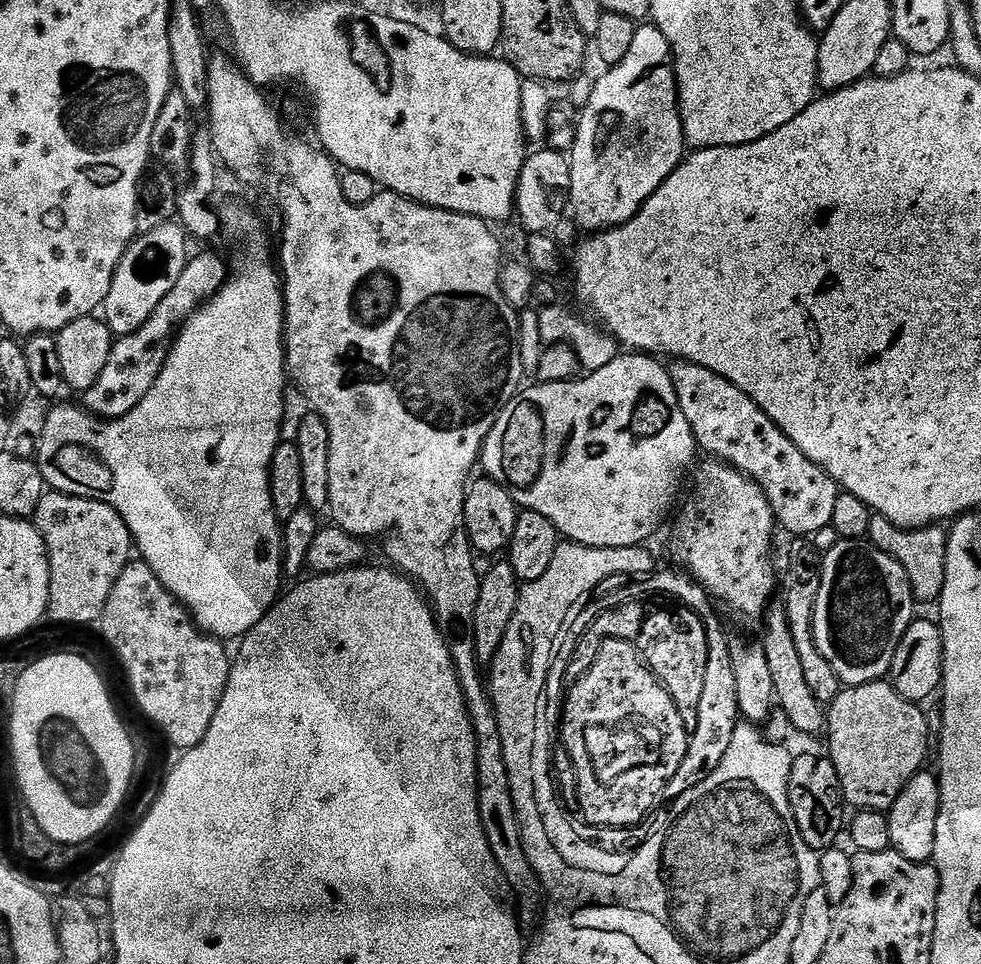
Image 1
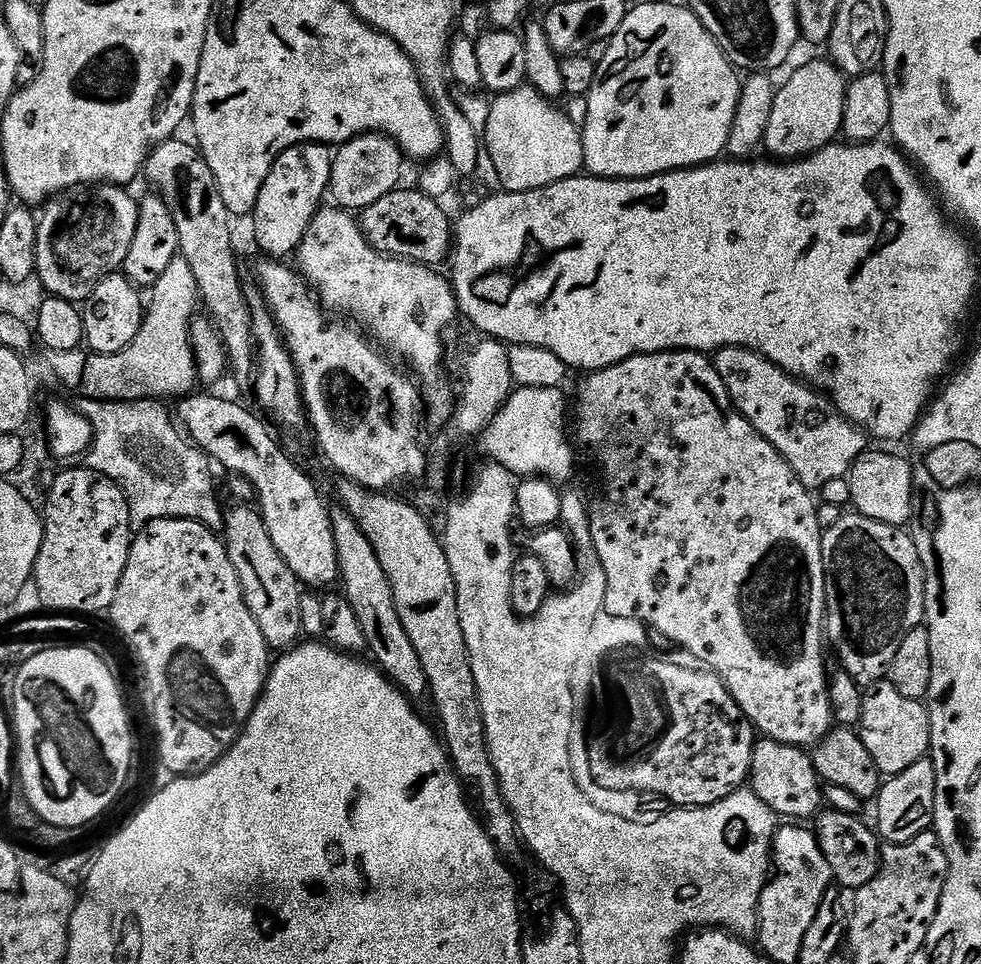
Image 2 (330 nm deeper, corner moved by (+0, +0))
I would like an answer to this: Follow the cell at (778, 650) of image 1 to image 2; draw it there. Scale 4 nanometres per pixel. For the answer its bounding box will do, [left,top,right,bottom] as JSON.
[811,726,936,844]

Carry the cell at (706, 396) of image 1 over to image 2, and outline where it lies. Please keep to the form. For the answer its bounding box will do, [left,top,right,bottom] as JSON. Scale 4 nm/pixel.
[711,348,866,490]

